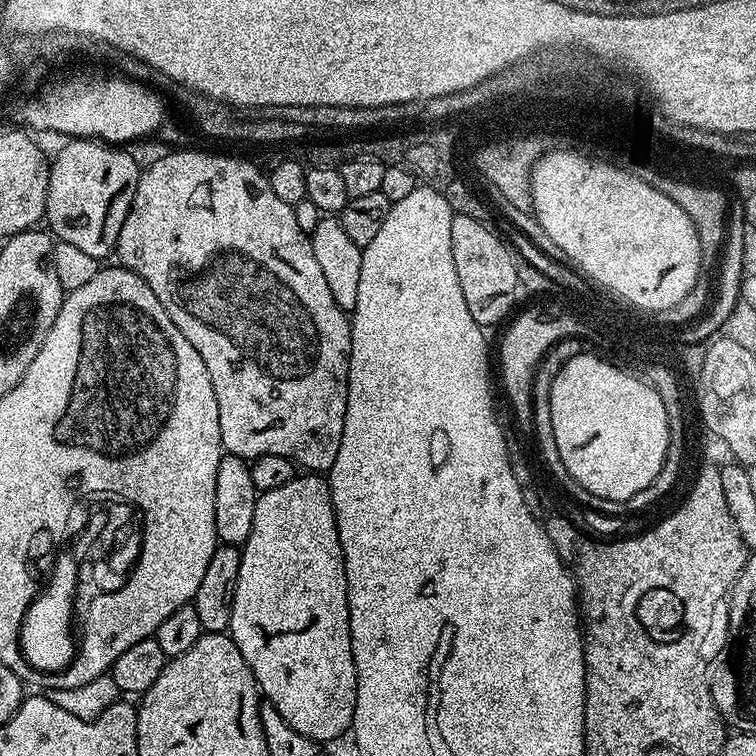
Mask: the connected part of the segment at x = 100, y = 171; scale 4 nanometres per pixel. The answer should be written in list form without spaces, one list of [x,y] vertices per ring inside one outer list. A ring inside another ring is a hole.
[[[72,138],[62,152],[50,160],[44,207],[47,231],[57,241],[70,242],[70,246],[78,246],[78,250],[90,254],[90,258],[98,261],[115,253],[122,222],[126,222],[126,214],[130,214],[130,206],[134,202],[134,194],[140,181],[141,165],[136,165],[135,158],[123,150],[123,147],[103,143],[98,139]]]

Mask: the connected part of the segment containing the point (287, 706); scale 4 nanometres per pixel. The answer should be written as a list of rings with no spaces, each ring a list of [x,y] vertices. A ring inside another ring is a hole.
[[[297,474],[290,482],[286,482],[286,486],[278,486],[278,490],[266,490],[259,493],[256,497],[256,505],[254,506],[254,526],[250,530],[250,538],[246,538],[246,542],[242,545],[240,553],[240,569],[238,570],[238,582],[234,590],[234,602],[232,603],[232,626],[230,629],[232,641],[238,646],[238,650],[242,650],[242,658],[246,658],[246,666],[250,666],[250,670],[256,679],[257,689],[267,703],[274,706],[274,710],[278,710],[278,714],[282,714],[282,718],[286,718],[286,722],[290,722],[290,726],[294,726],[294,730],[298,730],[298,734],[302,734],[306,738],[317,742],[327,742],[334,738],[338,738],[344,732],[349,731],[352,727],[352,719],[354,718],[354,706],[356,705],[356,667],[354,666],[354,654],[352,653],[352,635],[350,634],[350,614],[348,613],[348,587],[346,586],[346,570],[344,569],[344,555],[342,554],[342,546],[338,538],[338,530],[336,529],[336,515],[334,514],[334,506],[332,505],[332,491],[328,489],[327,479],[320,474]]]

